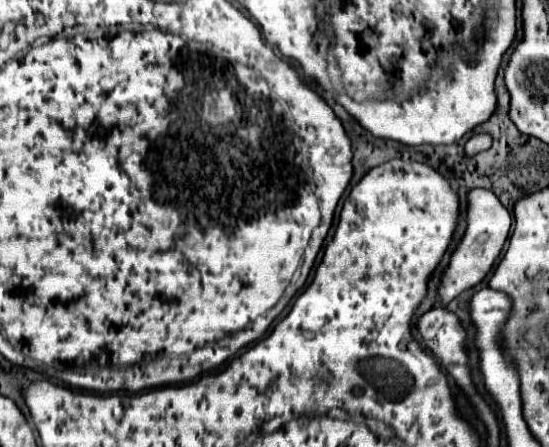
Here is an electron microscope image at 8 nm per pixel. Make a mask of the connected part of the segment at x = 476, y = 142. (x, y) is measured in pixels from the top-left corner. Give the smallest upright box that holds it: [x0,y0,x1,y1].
[465,135,491,157]

